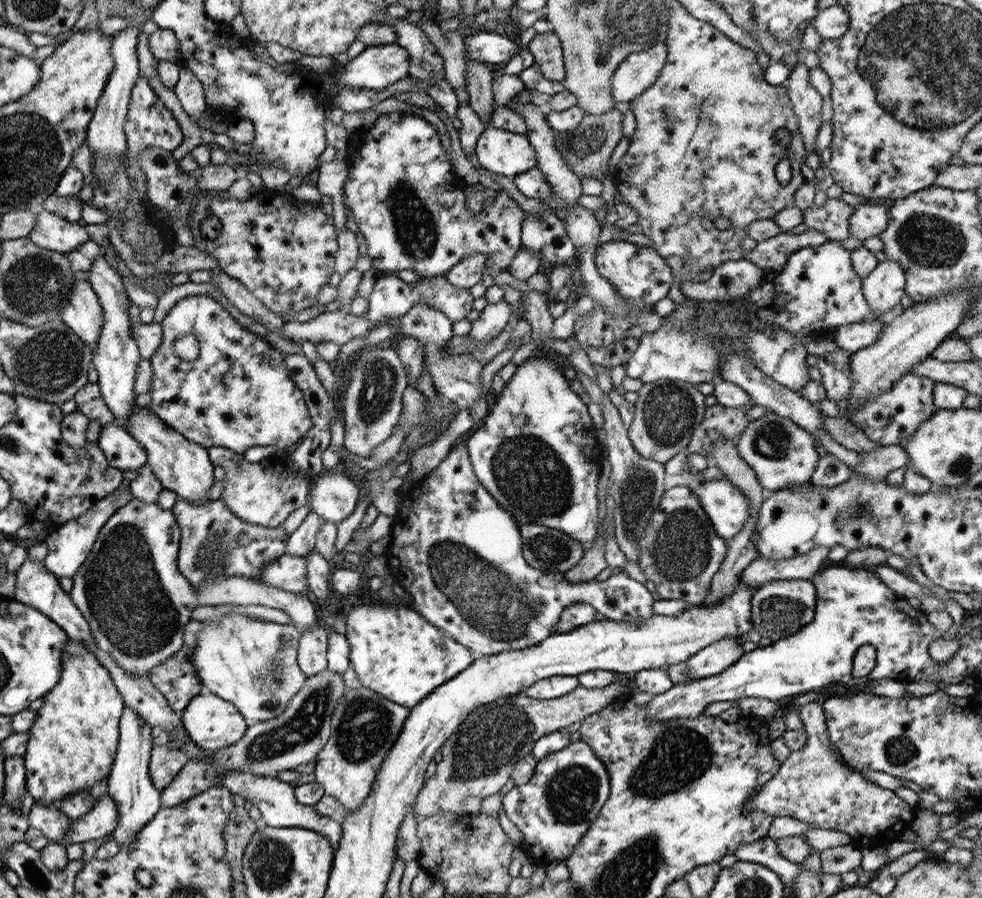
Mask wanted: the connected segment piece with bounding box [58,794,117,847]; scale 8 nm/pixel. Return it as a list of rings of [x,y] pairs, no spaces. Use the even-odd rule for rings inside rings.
[[[108,794],[101,796],[94,802],[91,810],[83,816],[73,819],[68,827],[68,832],[58,845],[66,847],[69,844],[79,844],[89,840],[96,840],[110,835],[114,830],[117,820],[117,806]]]

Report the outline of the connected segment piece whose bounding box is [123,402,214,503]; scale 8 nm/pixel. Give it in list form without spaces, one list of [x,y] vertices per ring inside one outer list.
[[[134,402],[131,415],[127,419],[127,426],[123,428],[143,446],[146,452],[146,465],[158,478],[162,489],[175,492],[178,499],[191,503],[203,503],[209,500],[206,498],[206,493],[214,478],[213,465],[209,461],[206,448],[192,443],[173,430],[157,417],[157,414],[152,413],[148,406],[139,408]]]

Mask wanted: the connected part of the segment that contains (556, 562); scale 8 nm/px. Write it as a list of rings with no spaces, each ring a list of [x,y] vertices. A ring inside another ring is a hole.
[[[518,524],[518,529],[521,535],[521,556],[531,568],[545,572],[549,578],[555,573],[563,575],[583,558],[584,546],[560,530],[537,524]]]

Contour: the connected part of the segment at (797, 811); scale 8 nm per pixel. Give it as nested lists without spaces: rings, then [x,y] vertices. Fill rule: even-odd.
[[[809,702],[796,708],[807,736],[805,747],[791,752],[783,760],[777,773],[743,804],[743,811],[759,809],[769,817],[791,817],[814,829],[847,833],[860,848],[888,846],[905,830],[911,829],[917,808],[898,798],[892,790],[879,787],[835,760],[826,734],[822,707]]]

